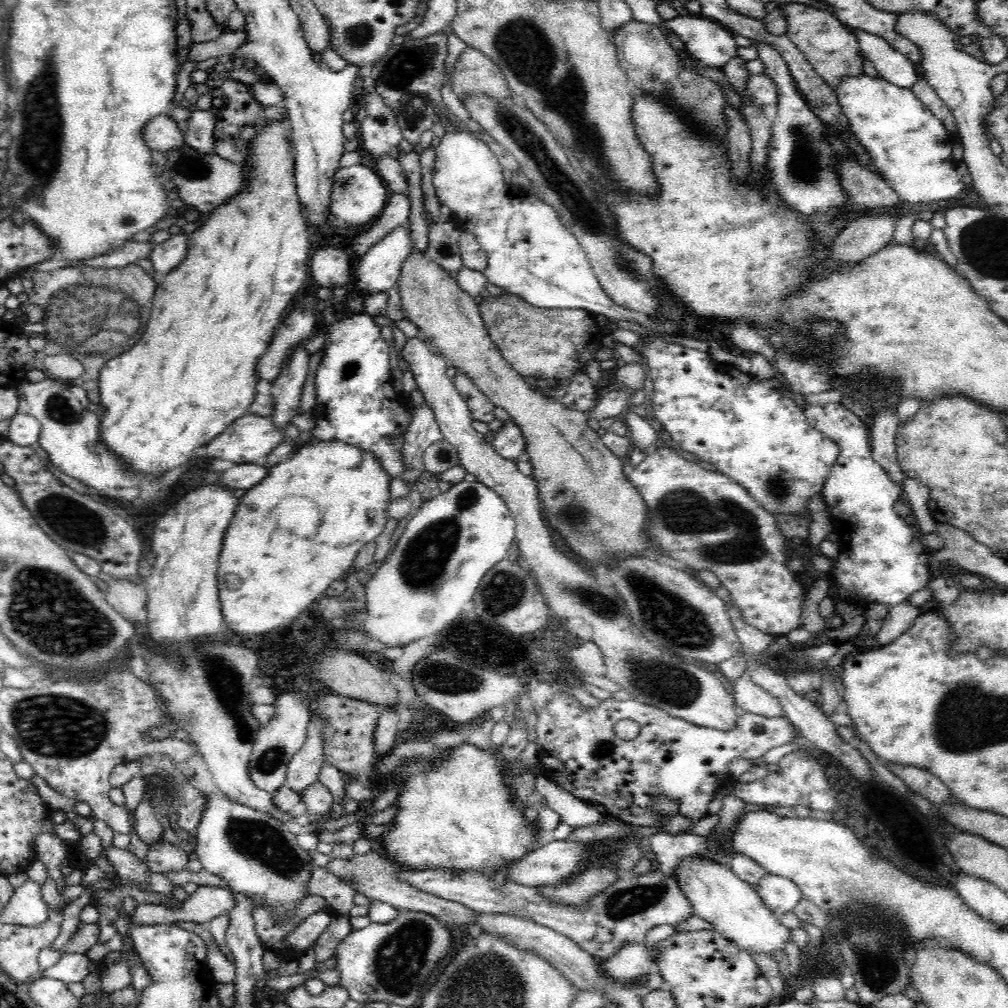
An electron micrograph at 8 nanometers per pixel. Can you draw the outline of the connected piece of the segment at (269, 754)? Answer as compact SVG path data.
M282 692L274 702L276 714L270 722L263 724L249 759L249 774L256 787L266 792L277 791L287 777L288 764L308 739L313 703L296 692Z

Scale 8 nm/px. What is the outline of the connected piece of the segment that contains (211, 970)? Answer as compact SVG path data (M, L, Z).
M202 923L196 926L198 935L207 946L207 966L206 971L210 974L215 983L232 983L235 980L235 966L220 951L214 936L210 933L209 923Z

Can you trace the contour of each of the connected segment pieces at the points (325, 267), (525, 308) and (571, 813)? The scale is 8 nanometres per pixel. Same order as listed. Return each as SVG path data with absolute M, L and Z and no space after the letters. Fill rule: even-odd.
M336 246L320 248L310 258L310 272L318 287L336 289L350 286L353 278L352 265L355 263L348 252Z
M507 293L499 297L489 296L479 304L479 309L491 339L512 368L522 376L546 386L548 378L557 378L563 382L559 387L551 386L553 391L565 389L574 372L586 373L586 367L591 361L597 360L597 352L602 348L604 333L594 314L580 308L540 308Z
M538 775L535 779L535 790L545 797L547 803L559 812L562 822L566 822L570 827L577 824L580 827L586 827L592 824L598 824L609 814L608 809L602 806L592 808L579 804L577 798L573 797L564 787L546 777Z

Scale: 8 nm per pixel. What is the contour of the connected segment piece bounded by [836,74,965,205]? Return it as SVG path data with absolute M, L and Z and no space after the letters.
M842 76L836 88L836 96L844 115L848 117L852 132L872 157L877 173L898 193L902 202L922 205L942 202L956 198L964 190L965 184L956 172L958 161L952 156L955 139L950 138L942 120L916 98L911 88L900 88L880 76Z

